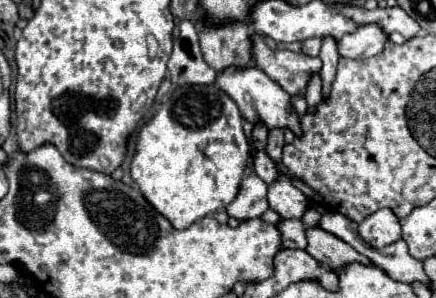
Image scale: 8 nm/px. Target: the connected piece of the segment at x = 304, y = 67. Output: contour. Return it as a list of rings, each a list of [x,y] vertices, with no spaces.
[[[252,36],[254,64],[276,80],[288,94],[304,96],[308,80],[320,72],[322,60],[290,50],[270,50],[260,36]]]

